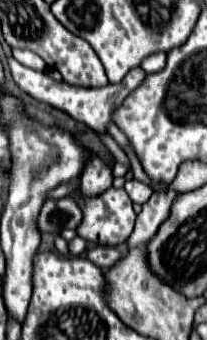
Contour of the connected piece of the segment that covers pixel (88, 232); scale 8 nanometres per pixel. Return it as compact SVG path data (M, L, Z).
M110 187L108 191L104 191L98 197L84 197L80 191L76 191L76 193L72 193L72 197L78 199L78 203L84 211L84 219L82 219L80 227L76 229L82 239L96 243L96 245L110 245L110 247L118 247L128 241L130 233L134 231L136 213L132 209L132 201L128 199L128 193L124 189Z

